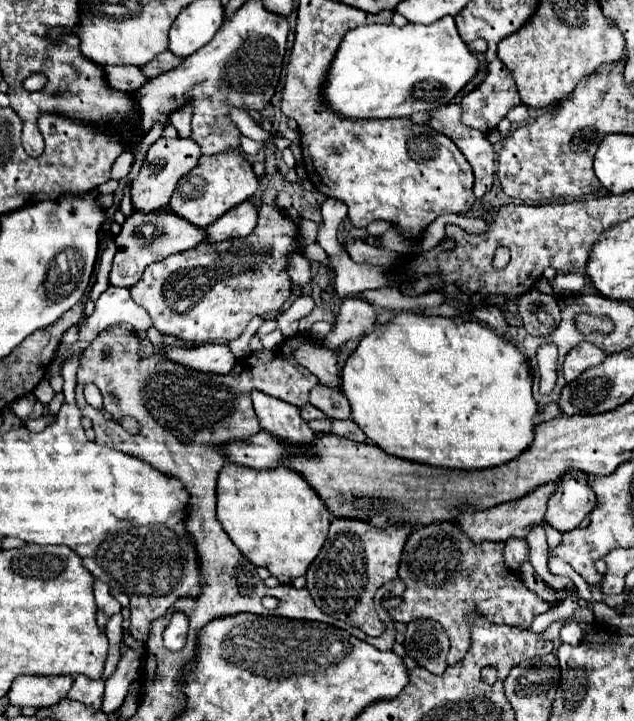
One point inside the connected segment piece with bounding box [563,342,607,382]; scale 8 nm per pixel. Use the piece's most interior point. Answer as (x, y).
(584, 356)

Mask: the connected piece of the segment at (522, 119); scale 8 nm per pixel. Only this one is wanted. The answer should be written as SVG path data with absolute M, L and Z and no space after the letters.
M525 104L515 106L515 108L507 114L507 120L509 120L511 124L525 124L527 118L529 118L529 114L527 114L527 106L525 106Z

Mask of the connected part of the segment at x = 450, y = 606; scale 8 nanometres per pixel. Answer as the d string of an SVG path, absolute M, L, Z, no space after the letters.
M453 522L419 526L403 548L399 578L405 582L405 594L395 608L395 620L409 622L415 618L433 618L445 628L451 650L448 666L463 660L469 650L469 626L465 614L479 610L491 622L527 628L537 614L551 606L541 596L531 592L503 562L503 542L473 544Z

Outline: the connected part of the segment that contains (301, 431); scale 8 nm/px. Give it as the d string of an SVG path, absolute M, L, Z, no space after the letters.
M253 392L251 398L263 430L297 444L305 444L315 438L307 422L301 418L297 406L291 406L289 402L283 402L263 392Z

